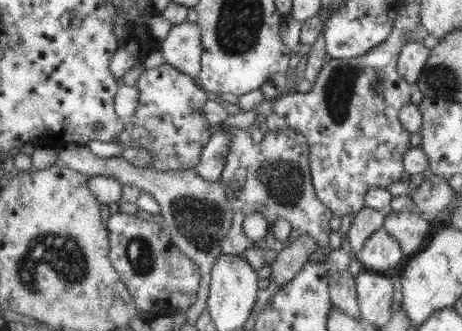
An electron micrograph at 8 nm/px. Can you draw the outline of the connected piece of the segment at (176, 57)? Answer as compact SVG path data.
M197 22L172 25L160 47L165 61L181 73L197 79L201 69L202 39Z

